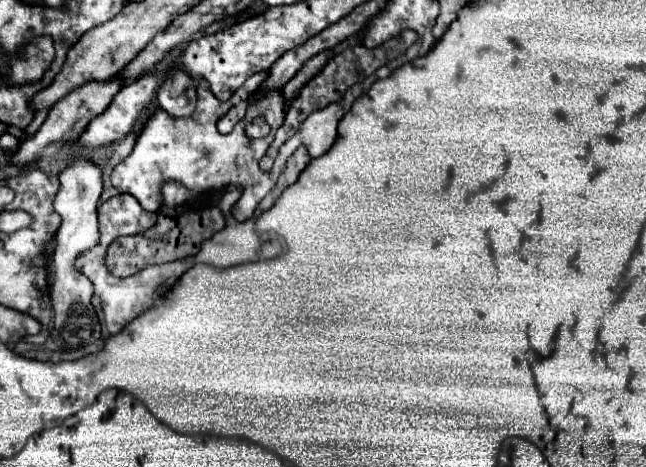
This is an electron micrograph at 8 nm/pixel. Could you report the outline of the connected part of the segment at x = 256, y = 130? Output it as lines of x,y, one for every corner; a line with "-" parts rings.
258,119
256,123
246,125
246,133
250,137
266,137
270,133
270,127
266,127
266,123
262,123
262,119

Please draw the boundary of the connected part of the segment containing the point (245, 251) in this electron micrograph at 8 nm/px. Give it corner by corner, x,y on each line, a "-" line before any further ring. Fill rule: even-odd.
232,189
226,191
222,199
218,199
218,207
226,217
226,227
204,241
207,244
201,244
200,251
194,256
195,262
214,265
214,267
230,267
258,259
260,239
254,231
254,221
250,219
238,223
230,213
238,197
240,197
240,189

